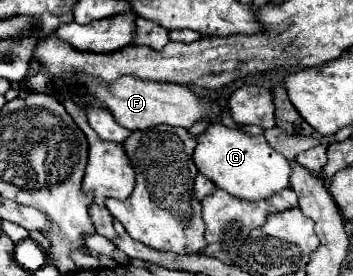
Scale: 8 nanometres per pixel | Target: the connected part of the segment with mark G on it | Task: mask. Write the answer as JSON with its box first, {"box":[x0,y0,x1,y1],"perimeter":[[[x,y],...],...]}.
{"box":[194,123,290,201],"perimeter":[[[210,123],[202,135],[196,137],[194,165],[200,173],[206,175],[218,189],[228,191],[230,195],[246,201],[258,201],[274,195],[288,187],[290,163],[284,155],[274,151],[264,135],[248,135],[238,129],[230,129],[222,123]]]}

